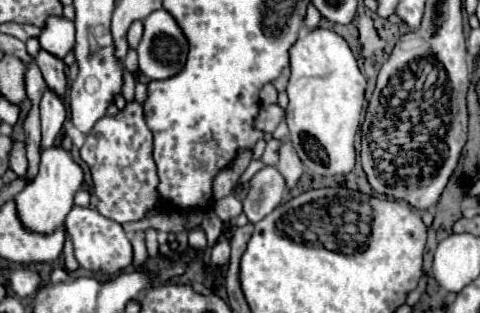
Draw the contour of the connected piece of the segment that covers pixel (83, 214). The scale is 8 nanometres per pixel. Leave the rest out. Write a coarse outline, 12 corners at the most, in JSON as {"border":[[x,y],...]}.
{"border":[[75,205],[65,229],[83,269],[117,273],[133,263],[119,223]]}

